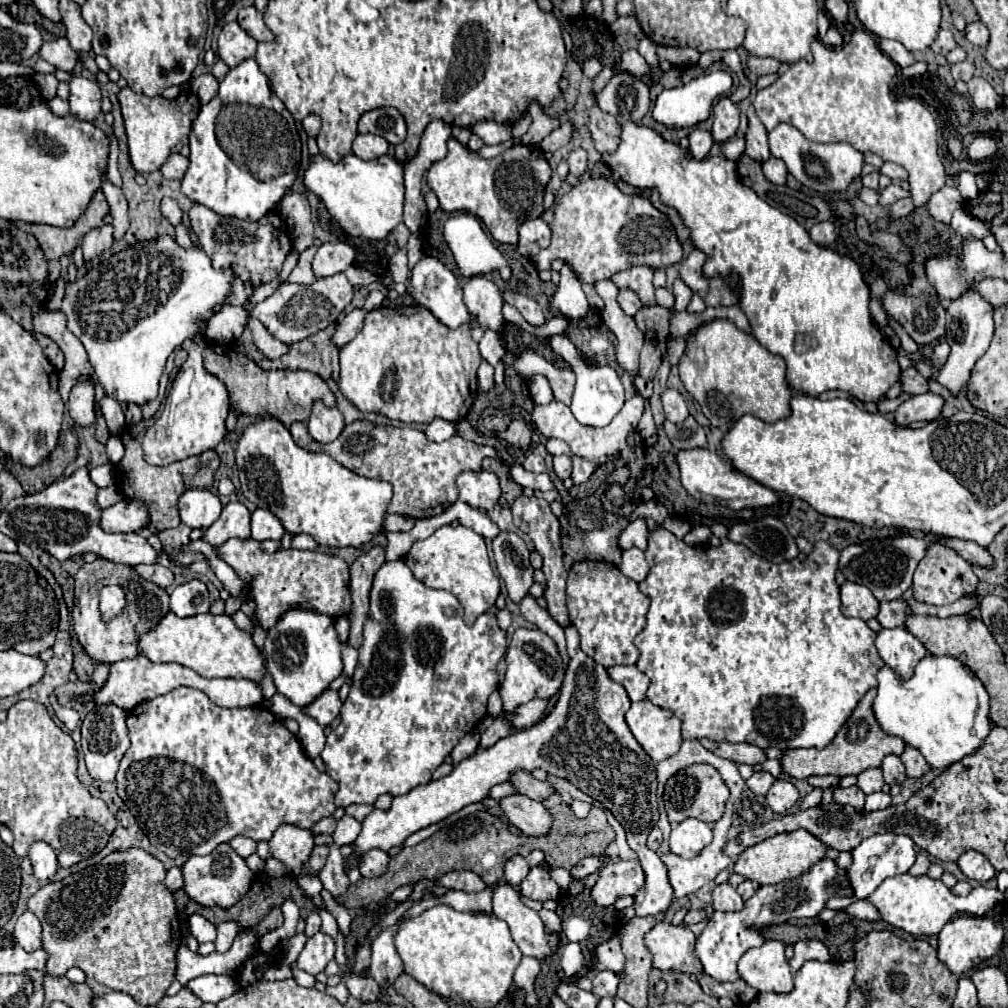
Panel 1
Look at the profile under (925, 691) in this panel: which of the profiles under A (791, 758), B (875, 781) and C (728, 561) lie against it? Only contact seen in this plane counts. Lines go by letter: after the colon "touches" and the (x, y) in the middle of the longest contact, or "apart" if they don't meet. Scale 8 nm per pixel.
A: touches (879, 723)
B: apart
C: touches (876, 673)

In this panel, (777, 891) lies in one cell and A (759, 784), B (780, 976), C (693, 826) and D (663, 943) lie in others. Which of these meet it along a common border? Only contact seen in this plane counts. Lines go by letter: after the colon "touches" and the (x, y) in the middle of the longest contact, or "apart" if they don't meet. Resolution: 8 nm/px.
A: apart
B: touches (743, 954)
C: apart
D: touches (697, 955)

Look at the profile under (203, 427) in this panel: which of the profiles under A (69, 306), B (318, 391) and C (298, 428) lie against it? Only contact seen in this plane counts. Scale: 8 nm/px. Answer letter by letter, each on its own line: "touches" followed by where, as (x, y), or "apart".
A: touches (192, 337)
B: touches (216, 376)
C: apart

